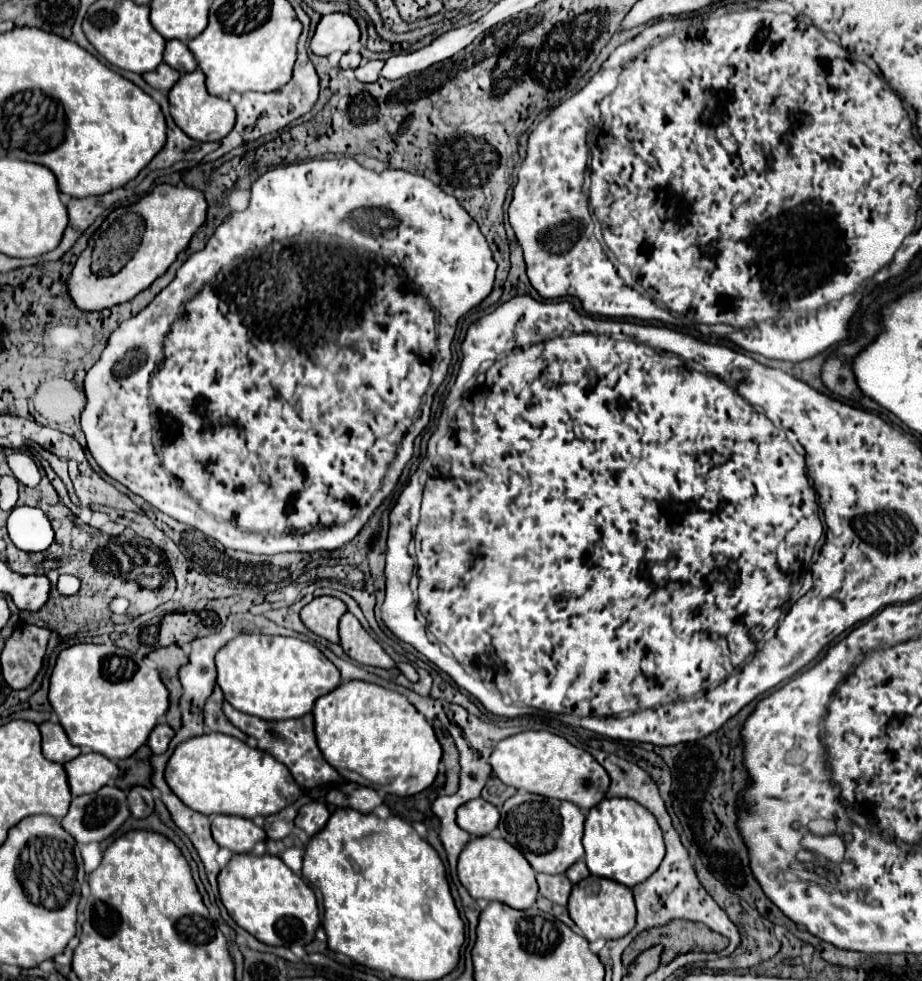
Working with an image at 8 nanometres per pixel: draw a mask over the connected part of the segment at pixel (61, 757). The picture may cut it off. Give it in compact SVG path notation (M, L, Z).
M43 722L39 726L41 736L43 736L43 754L53 760L53 762L69 762L73 758L77 758L81 754L81 748L73 746L63 730L61 724L53 724L53 722Z

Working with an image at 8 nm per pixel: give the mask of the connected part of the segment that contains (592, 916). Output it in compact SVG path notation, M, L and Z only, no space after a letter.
M587 876L585 880L577 882L569 896L567 908L569 908L571 920L581 928L581 934L589 942L597 938L607 938L607 940L621 938L627 932L631 932L635 926L635 902L633 902L631 888L619 882L613 882L609 878Z

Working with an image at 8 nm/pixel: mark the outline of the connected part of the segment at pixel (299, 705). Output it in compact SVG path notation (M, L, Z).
M241 634L225 644L217 656L217 684L225 700L251 716L263 720L289 720L309 714L315 700L341 684L341 674L319 648L299 638Z

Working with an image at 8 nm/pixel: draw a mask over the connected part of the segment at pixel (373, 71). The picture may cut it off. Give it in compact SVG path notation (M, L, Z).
M365 60L357 70L355 70L355 76L361 80L361 82L375 82L379 78L379 72L383 68L383 60Z

